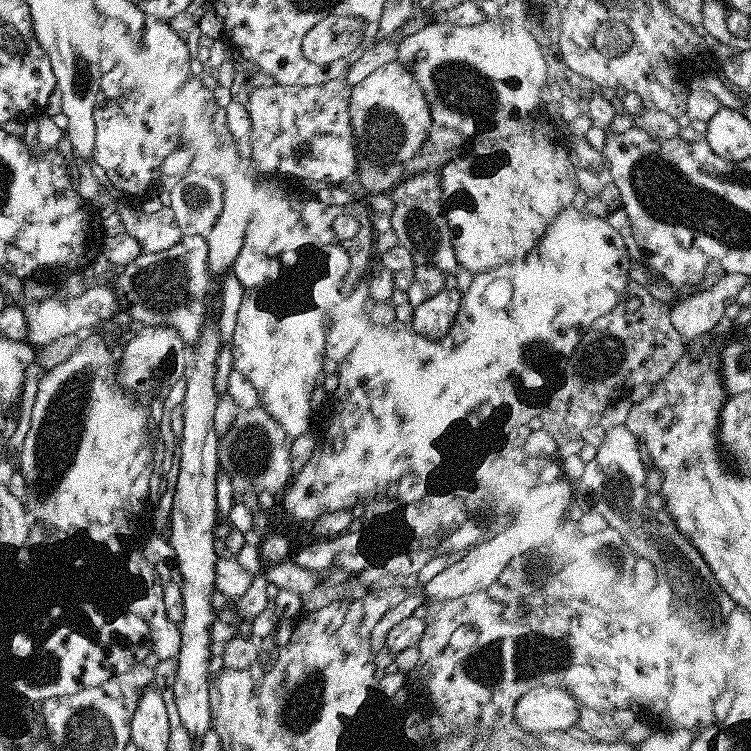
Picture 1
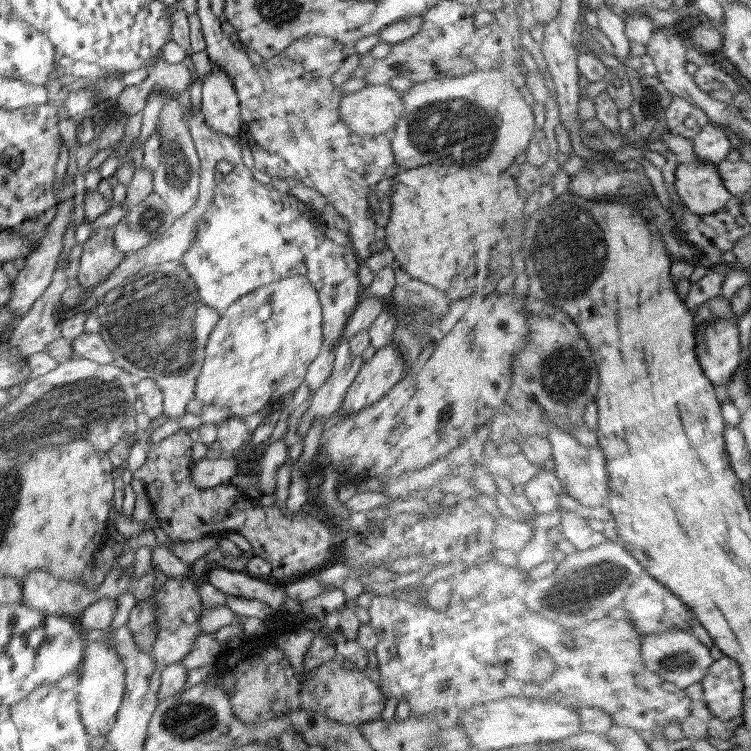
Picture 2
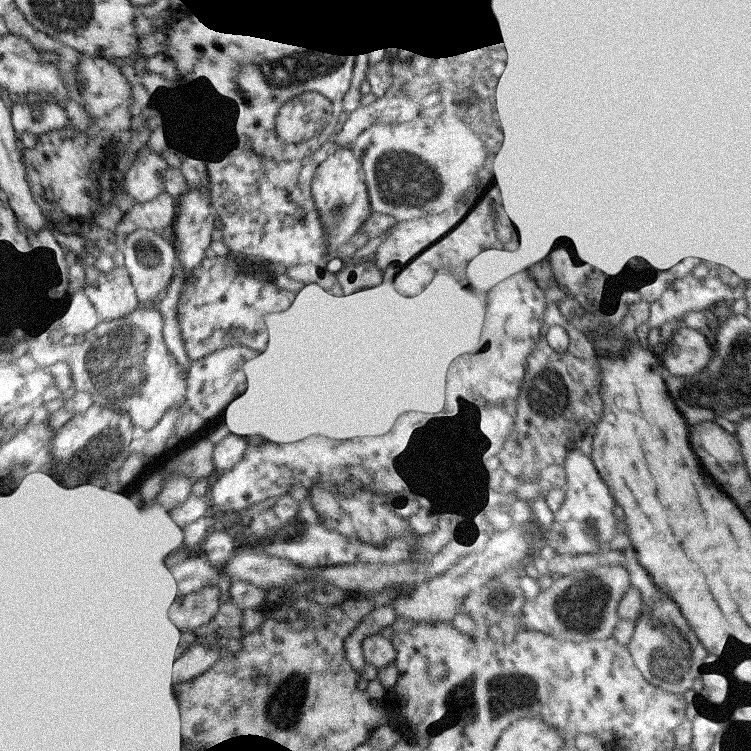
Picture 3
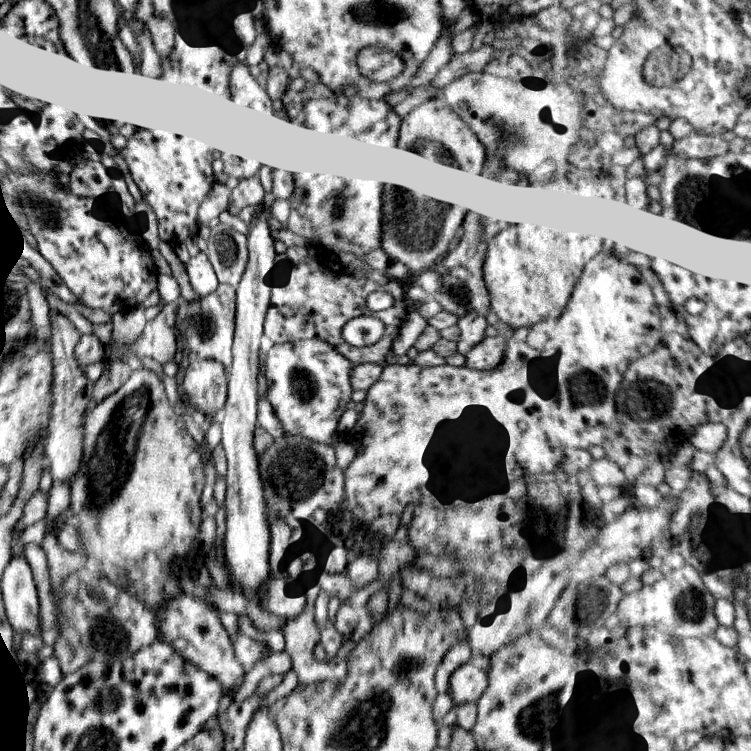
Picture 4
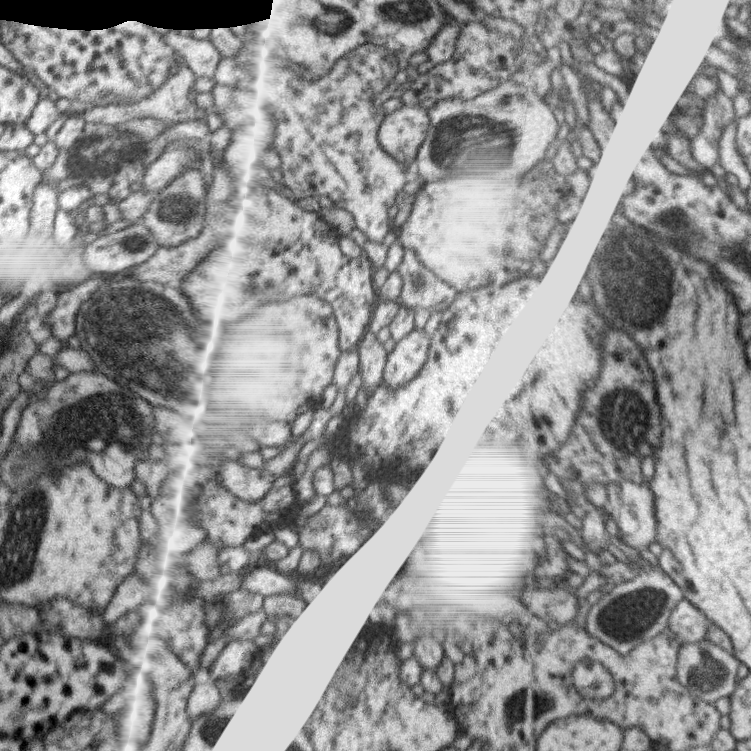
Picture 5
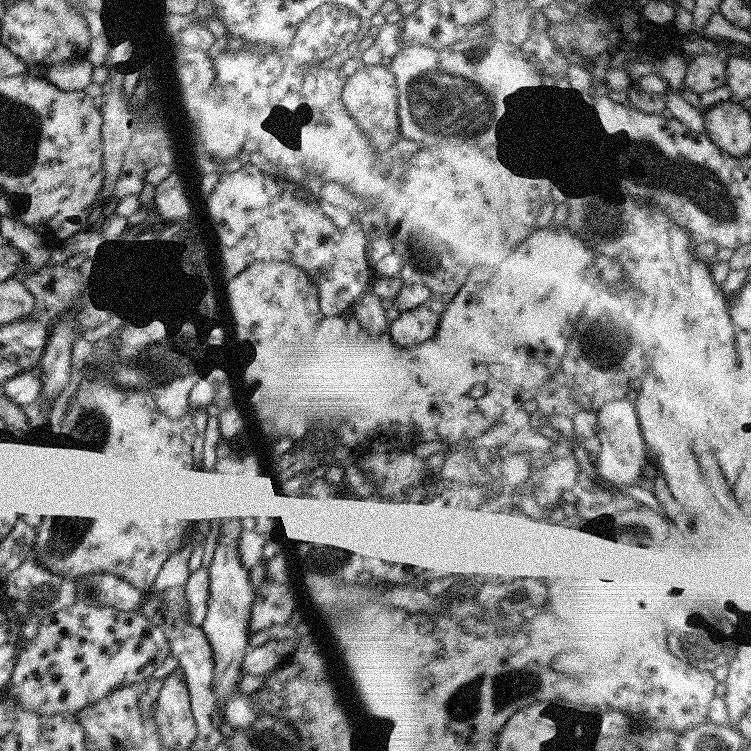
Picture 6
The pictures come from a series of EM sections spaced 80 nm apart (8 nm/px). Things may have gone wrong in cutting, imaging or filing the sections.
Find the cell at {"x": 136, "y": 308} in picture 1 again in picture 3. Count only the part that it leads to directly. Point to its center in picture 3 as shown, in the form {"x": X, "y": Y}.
{"x": 124, "y": 361}

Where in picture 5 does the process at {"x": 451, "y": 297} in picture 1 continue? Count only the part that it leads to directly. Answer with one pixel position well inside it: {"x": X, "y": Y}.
{"x": 404, "y": 360}

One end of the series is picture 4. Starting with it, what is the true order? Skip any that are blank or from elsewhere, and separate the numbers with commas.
4, 1, 3, 6, 5, 2

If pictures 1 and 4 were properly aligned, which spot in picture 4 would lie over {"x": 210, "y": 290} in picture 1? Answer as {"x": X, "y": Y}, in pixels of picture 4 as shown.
{"x": 243, "y": 341}

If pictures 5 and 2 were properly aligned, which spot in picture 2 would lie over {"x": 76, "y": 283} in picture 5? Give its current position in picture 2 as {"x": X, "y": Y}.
{"x": 102, "y": 271}

